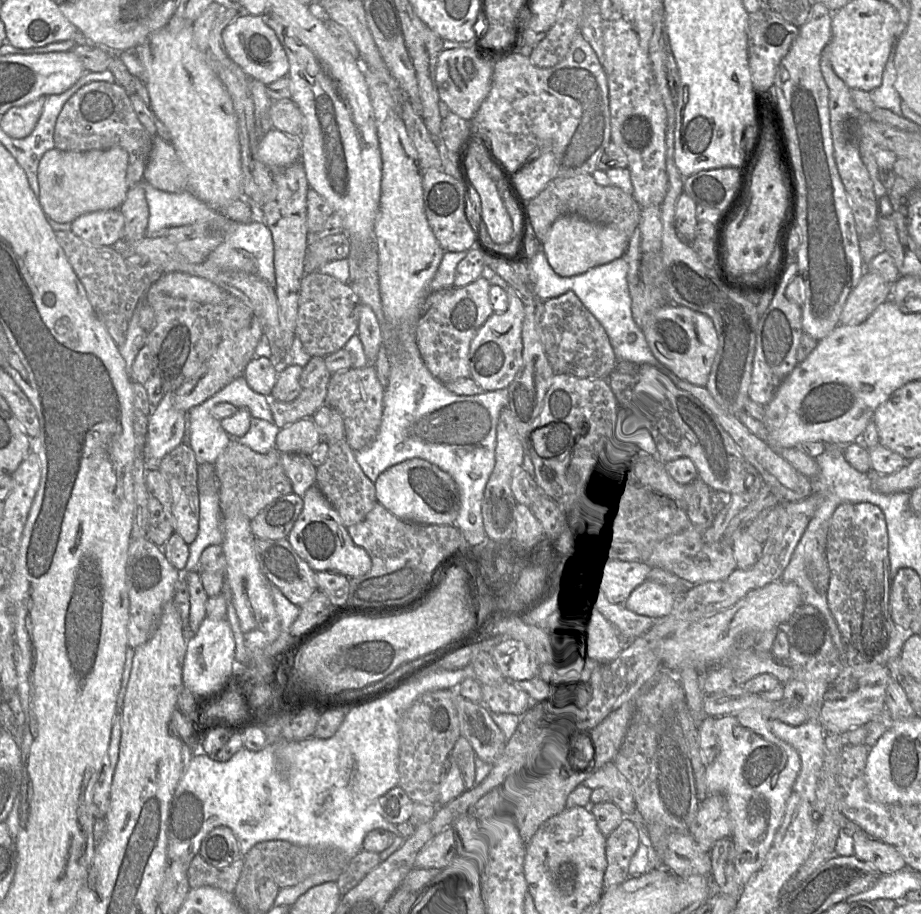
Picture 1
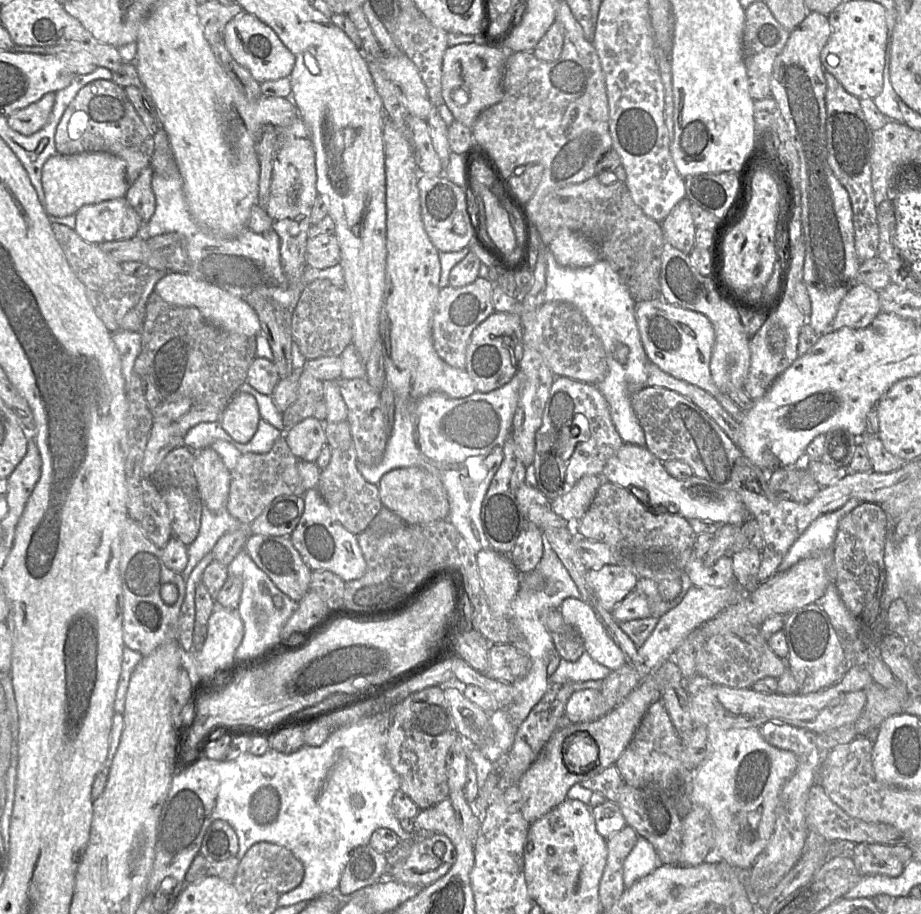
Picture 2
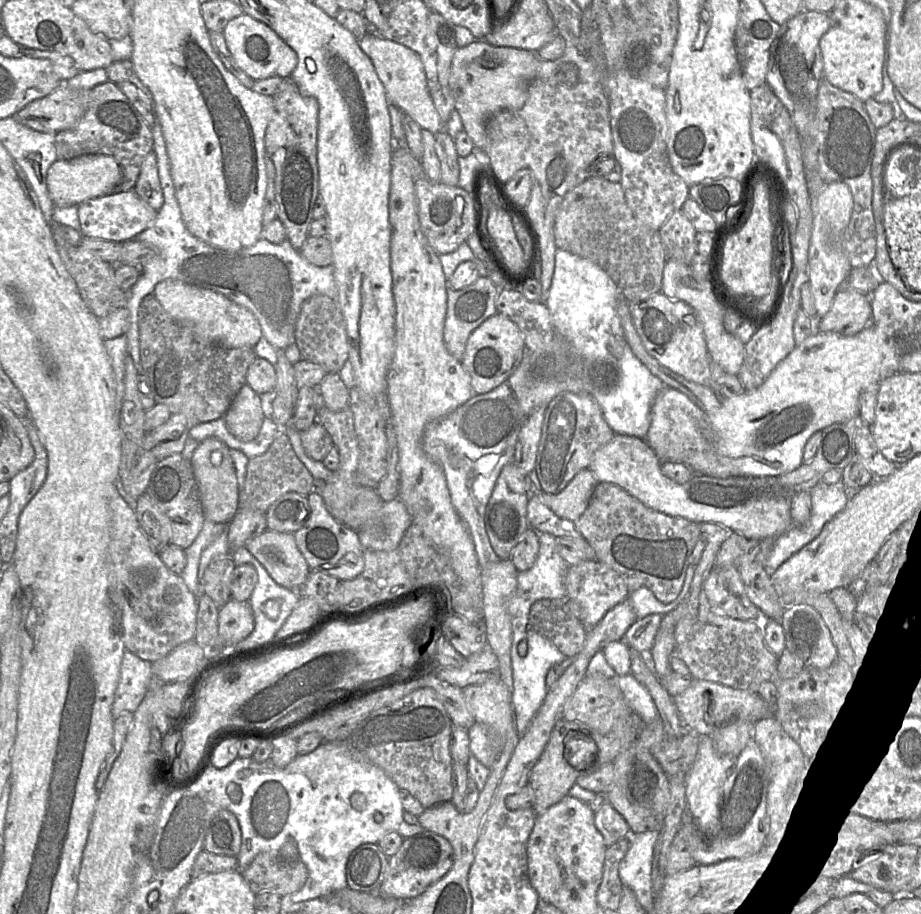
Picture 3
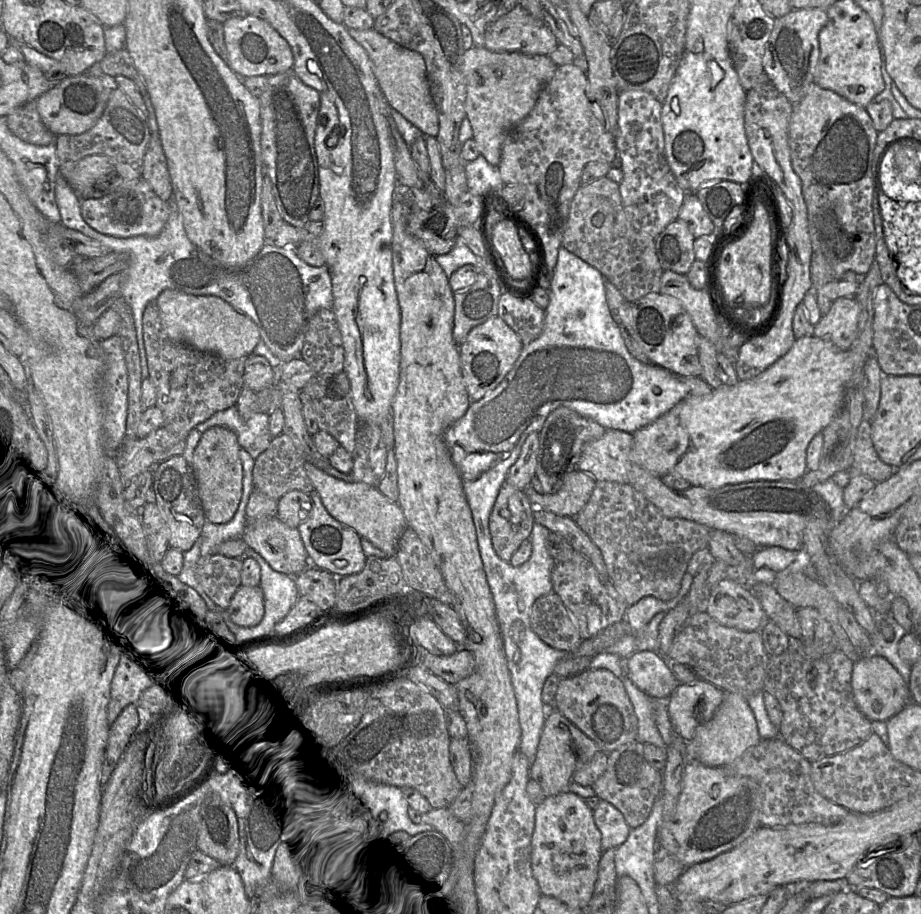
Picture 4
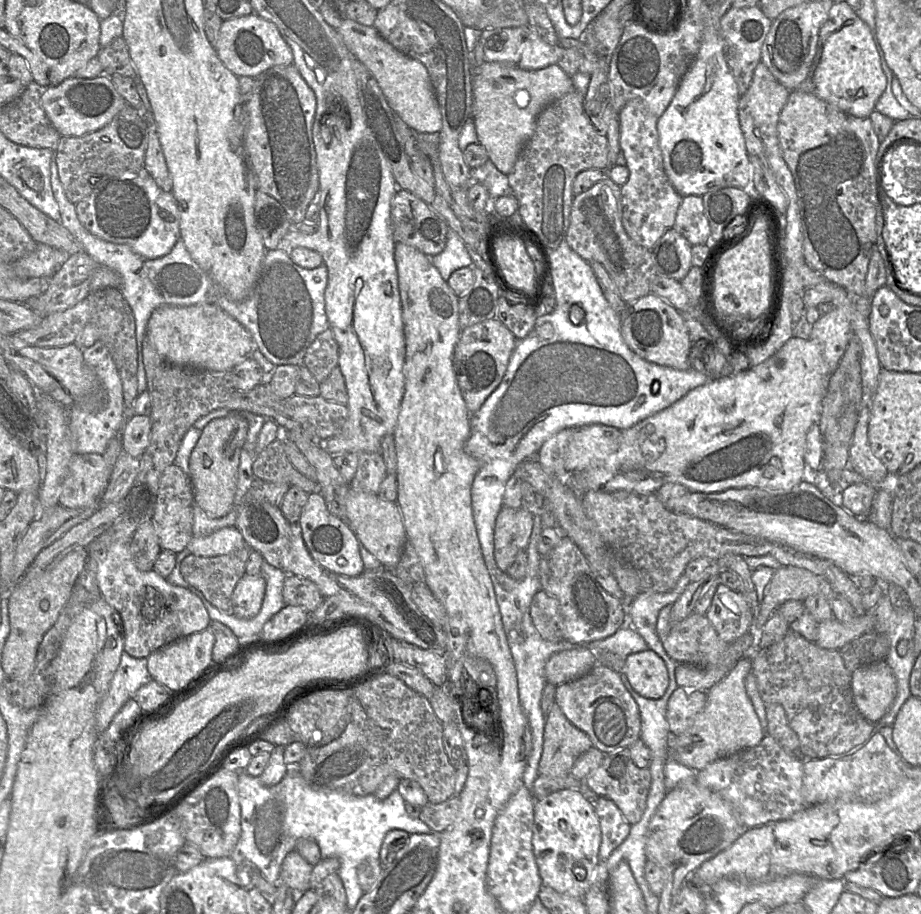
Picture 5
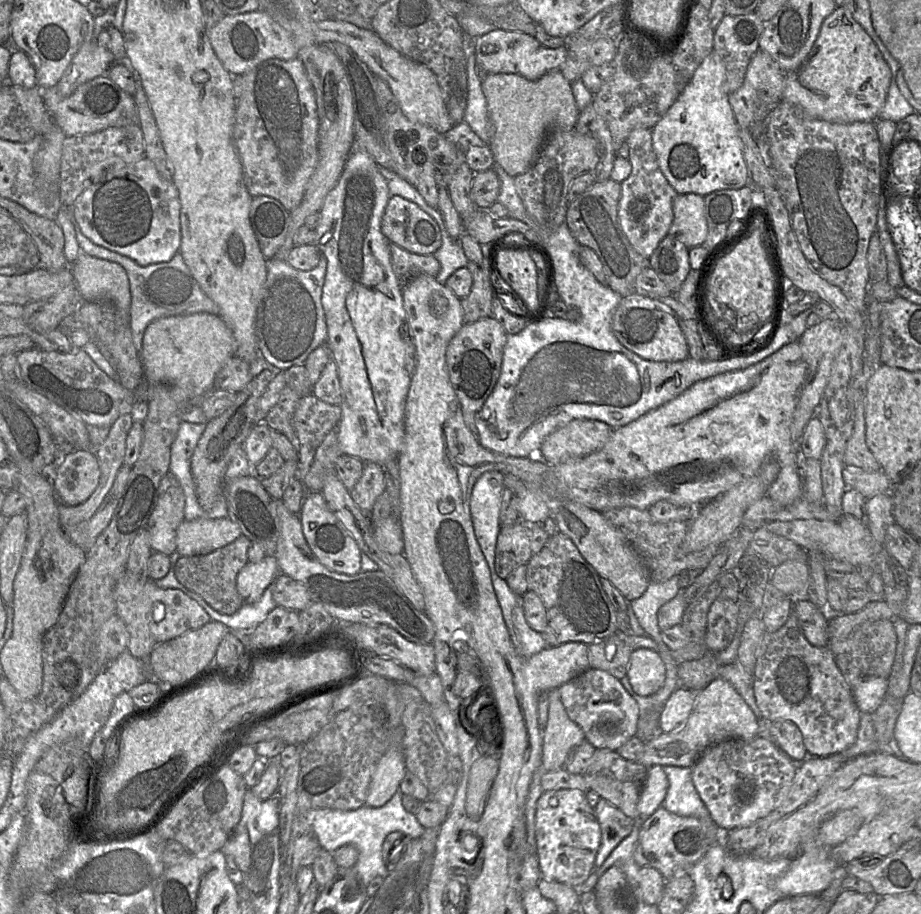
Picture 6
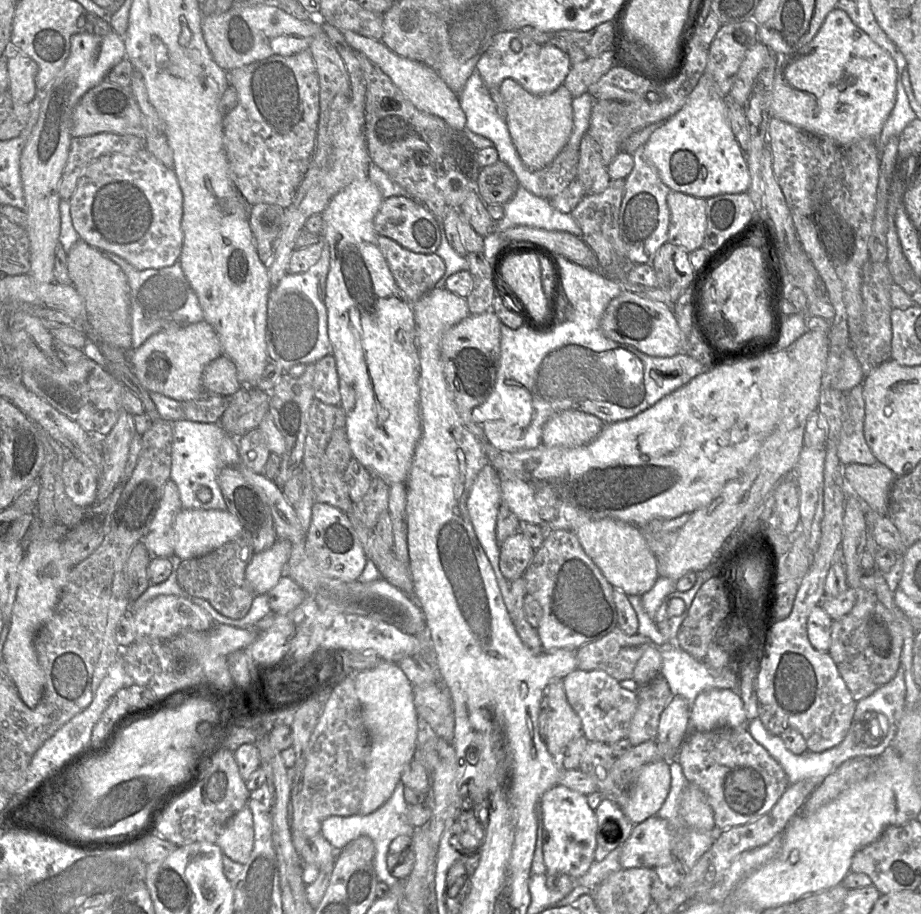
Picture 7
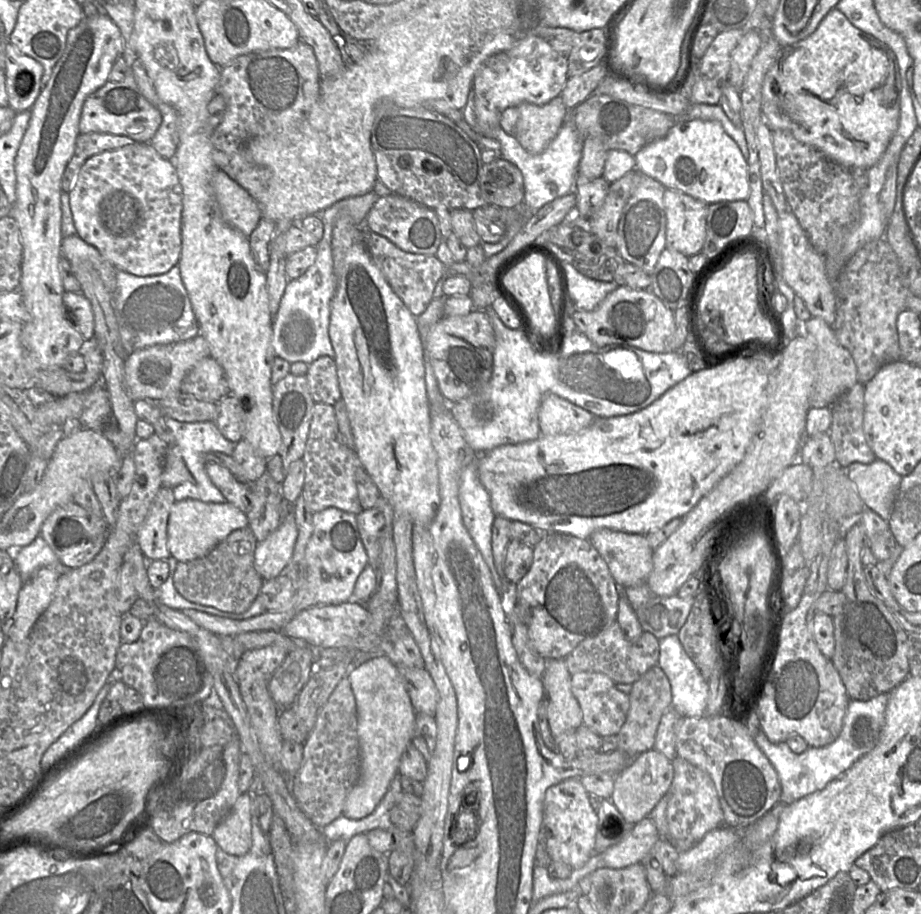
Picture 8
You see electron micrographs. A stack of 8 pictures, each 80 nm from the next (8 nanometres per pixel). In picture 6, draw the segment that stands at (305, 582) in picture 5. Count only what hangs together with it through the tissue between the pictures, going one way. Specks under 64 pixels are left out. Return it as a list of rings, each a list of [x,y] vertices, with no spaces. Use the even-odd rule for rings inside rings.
[[[280,573],[272,583],[272,597],[276,606],[302,612],[311,600],[306,588],[298,581]]]

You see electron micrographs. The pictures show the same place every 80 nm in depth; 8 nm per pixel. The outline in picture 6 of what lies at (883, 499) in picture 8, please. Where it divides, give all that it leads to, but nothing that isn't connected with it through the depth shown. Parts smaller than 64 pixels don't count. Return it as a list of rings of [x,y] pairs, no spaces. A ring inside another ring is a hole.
[[[847,465],[842,476],[847,487],[860,492],[867,500],[882,493],[890,493],[891,481],[882,469],[878,471],[864,471]]]

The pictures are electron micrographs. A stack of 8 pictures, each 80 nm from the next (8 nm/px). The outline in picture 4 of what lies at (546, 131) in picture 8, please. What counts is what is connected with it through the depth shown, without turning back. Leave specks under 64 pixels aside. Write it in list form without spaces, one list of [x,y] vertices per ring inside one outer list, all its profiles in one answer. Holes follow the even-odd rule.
[[[473,46],[470,49],[465,50],[463,54],[463,74],[466,81],[465,112],[473,129],[473,139],[477,144],[480,155],[482,155],[492,166],[497,167],[499,165],[502,146],[507,138],[507,135],[515,126],[525,119],[534,108],[541,90],[554,76],[556,69],[557,65],[546,55],[527,55],[520,52],[494,52],[486,49],[484,46]]]

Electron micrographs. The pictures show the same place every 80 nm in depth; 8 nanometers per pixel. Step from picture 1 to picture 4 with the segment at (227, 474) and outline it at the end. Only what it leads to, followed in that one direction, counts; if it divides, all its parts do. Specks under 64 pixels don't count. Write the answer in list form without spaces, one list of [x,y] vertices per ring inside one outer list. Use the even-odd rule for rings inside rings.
[[[282,432],[255,459],[253,487],[274,499],[291,490],[309,494],[314,487],[306,474],[304,463],[305,458],[294,447],[290,437]]]

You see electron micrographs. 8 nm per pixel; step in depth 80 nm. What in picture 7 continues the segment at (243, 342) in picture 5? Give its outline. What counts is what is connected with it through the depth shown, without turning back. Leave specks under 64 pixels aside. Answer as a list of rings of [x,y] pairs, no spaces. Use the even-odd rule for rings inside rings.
[[[206,321],[161,330],[151,335],[129,354],[129,363],[141,386],[179,402],[199,398],[203,393],[202,372],[206,365],[222,355],[214,328]]]

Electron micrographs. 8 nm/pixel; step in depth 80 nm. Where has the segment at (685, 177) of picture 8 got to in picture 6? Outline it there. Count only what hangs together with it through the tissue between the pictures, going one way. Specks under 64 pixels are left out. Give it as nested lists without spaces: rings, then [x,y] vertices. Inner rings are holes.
[[[713,50],[698,66],[675,103],[652,129],[652,145],[660,169],[677,194],[695,193],[706,196],[722,189],[741,189],[750,184],[748,168],[739,137],[739,125],[723,89],[725,67]]]

